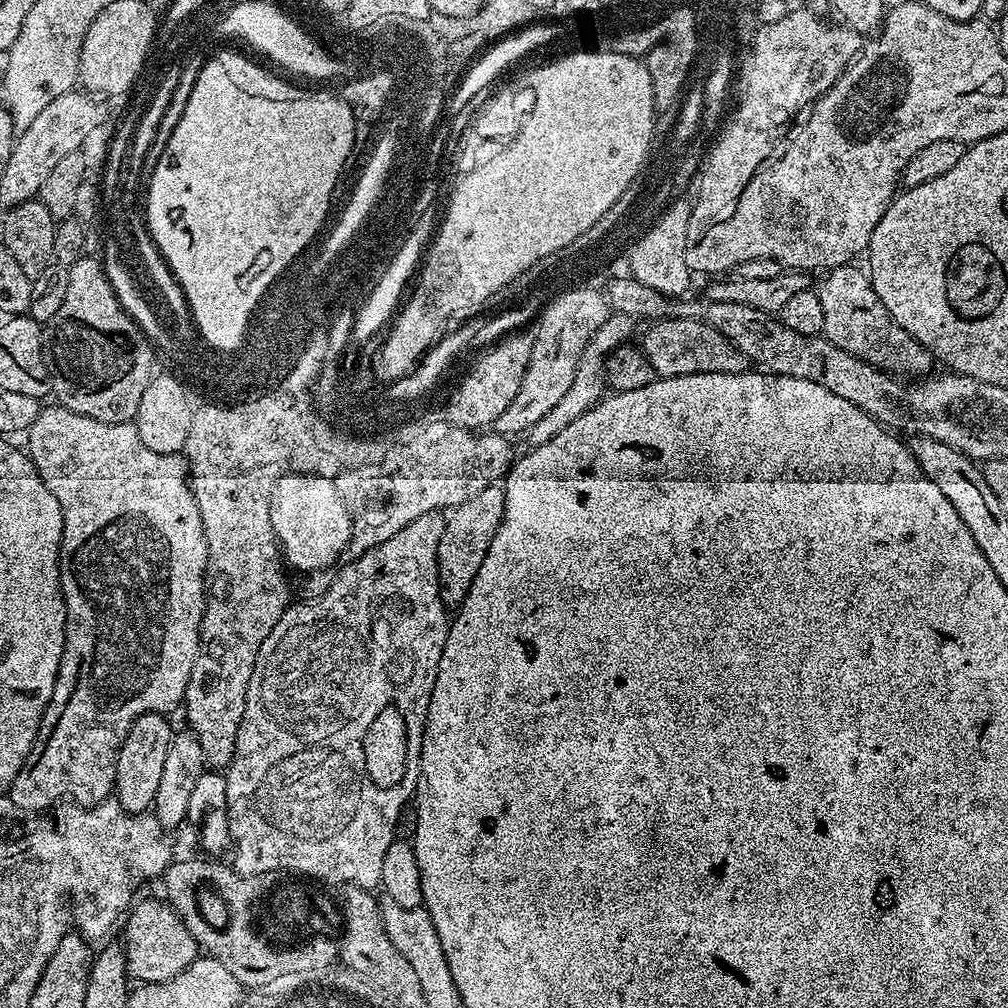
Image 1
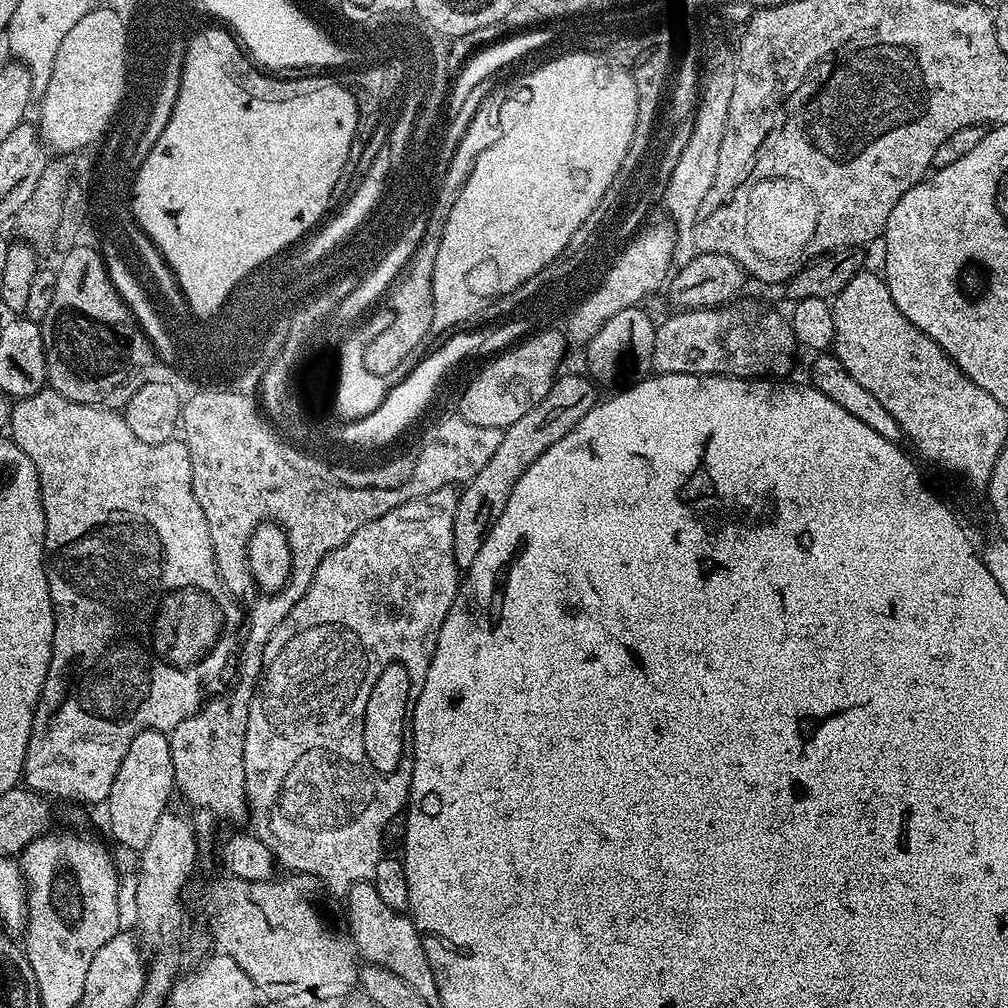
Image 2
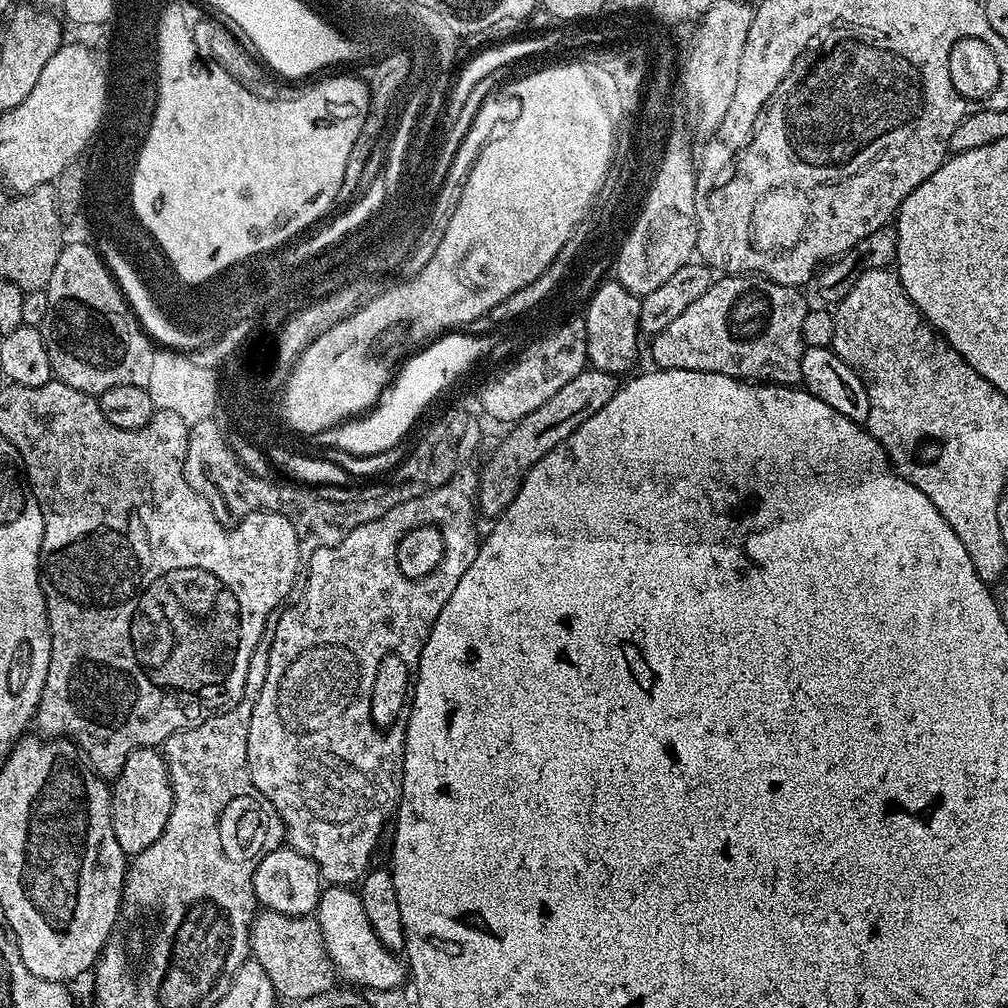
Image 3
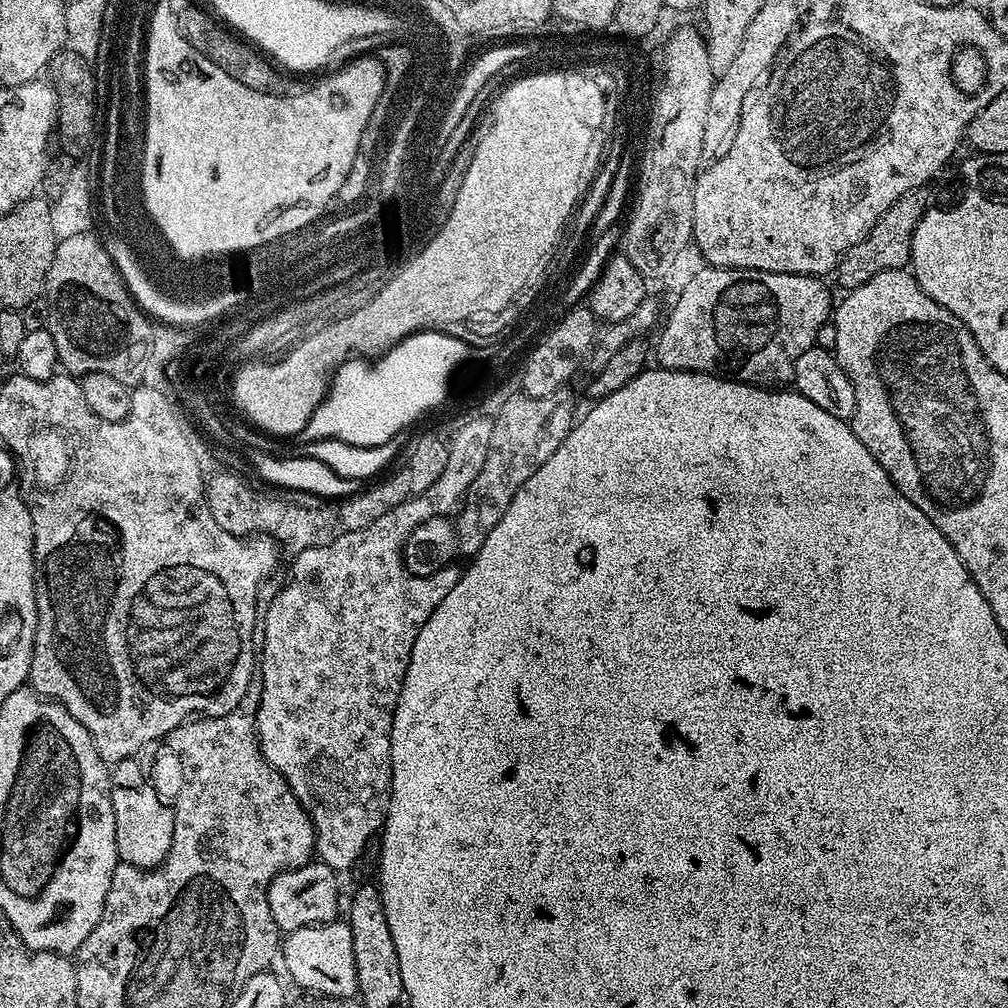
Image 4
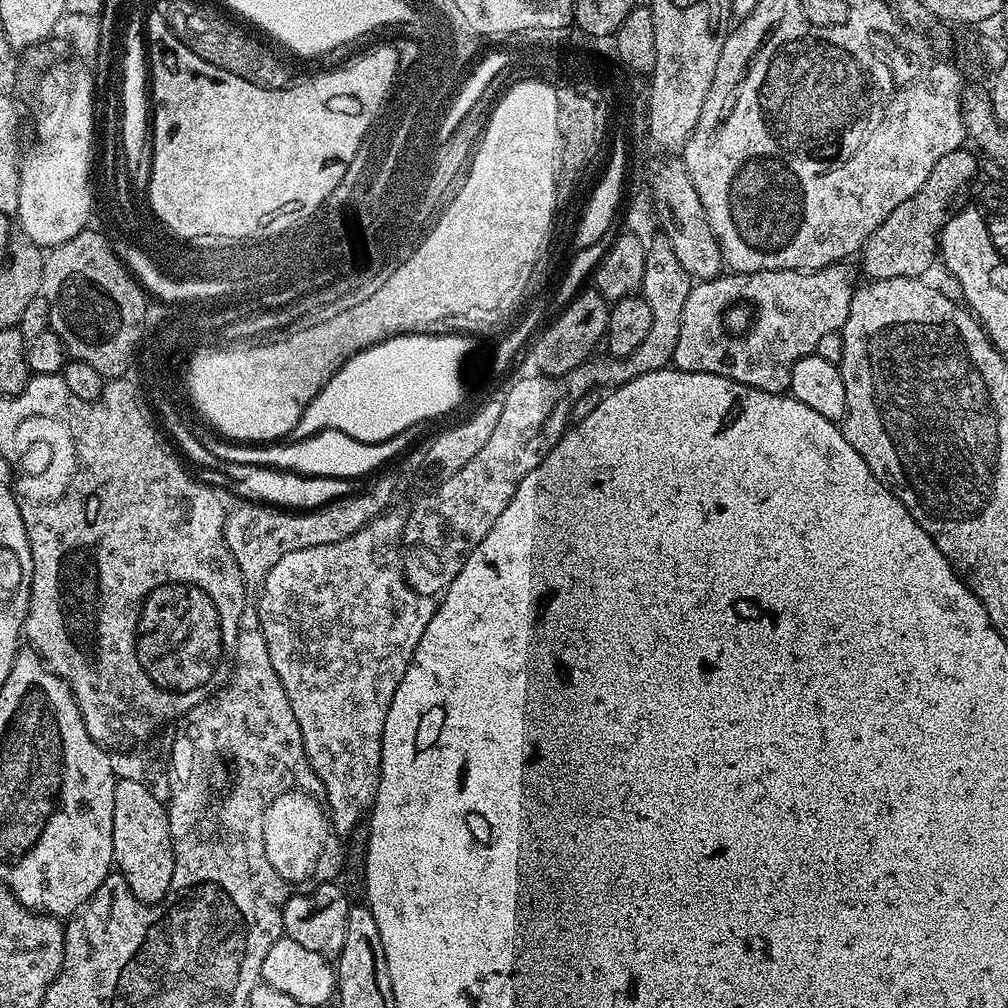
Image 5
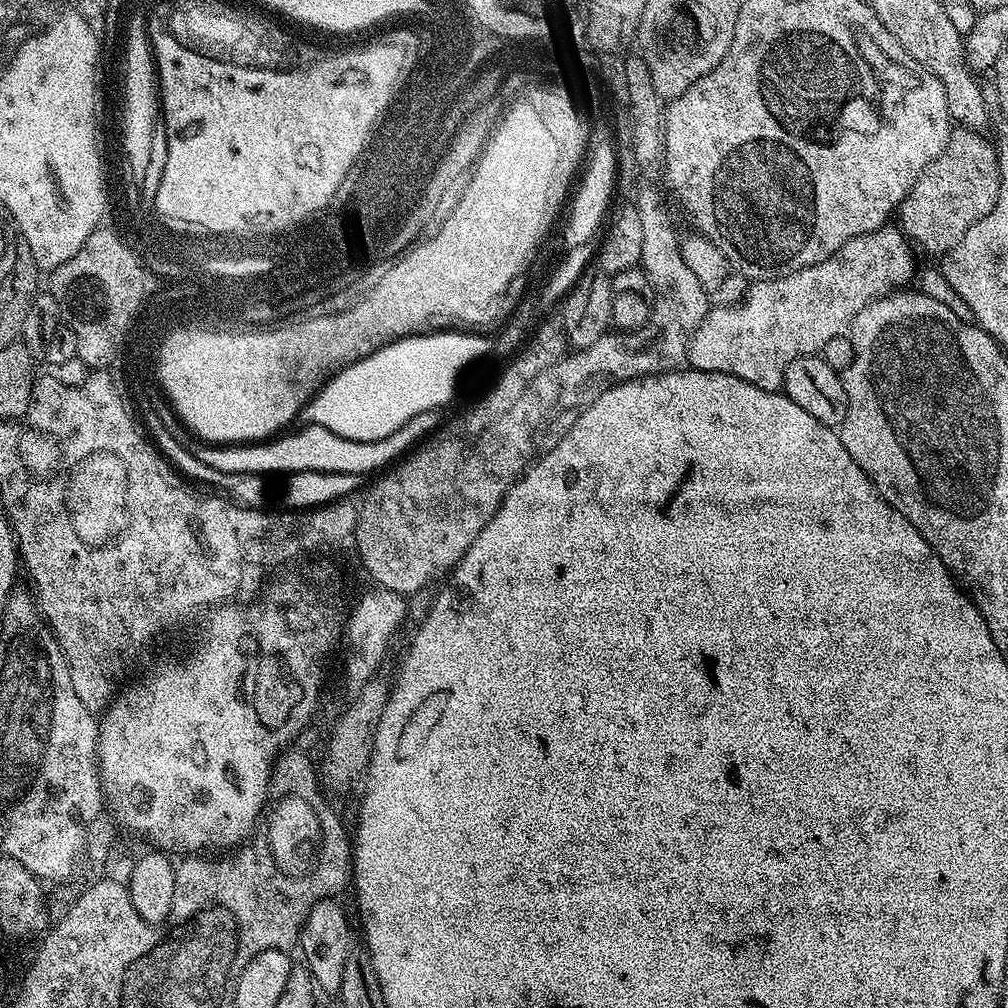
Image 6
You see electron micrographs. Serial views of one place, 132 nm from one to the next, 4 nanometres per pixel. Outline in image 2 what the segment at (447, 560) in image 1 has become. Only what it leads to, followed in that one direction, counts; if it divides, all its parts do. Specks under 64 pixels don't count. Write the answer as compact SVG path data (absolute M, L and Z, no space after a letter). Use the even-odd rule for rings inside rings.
M561 375L538 406L526 410L518 422L503 429L498 450L471 481L463 485L458 510L454 510L454 558L461 570L466 570L474 558L478 558L482 542L486 542L490 530L494 530L494 522L502 518L502 510L506 510L506 502L510 502L510 494L518 478L522 478L522 474L526 474L526 470L530 470L530 466L538 462L538 458L542 458L554 442L566 438L566 434L570 434L570 430L574 430L586 414L590 414L598 402L596 391L597 385L587 375Z

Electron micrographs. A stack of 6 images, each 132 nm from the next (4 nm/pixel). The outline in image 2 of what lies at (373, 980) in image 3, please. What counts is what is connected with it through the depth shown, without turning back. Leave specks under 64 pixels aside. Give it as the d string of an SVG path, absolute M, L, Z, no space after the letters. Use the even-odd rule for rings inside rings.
M363 880L352 884L346 889L348 896L347 929L352 943L361 961L369 965L378 963L388 965L388 969L399 977L404 976L409 984L419 988L425 999L431 1000L432 1005L440 1005L438 998L438 982L434 982L434 974L430 970L430 958L426 958L426 950L420 941L420 931L404 912L395 912L382 902L376 887L371 880Z

